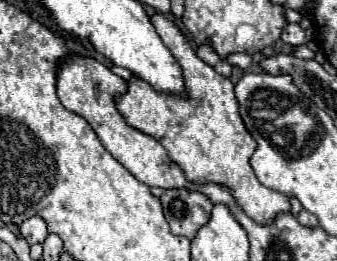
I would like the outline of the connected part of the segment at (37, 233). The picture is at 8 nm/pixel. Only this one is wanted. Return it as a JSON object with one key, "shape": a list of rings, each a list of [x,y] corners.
{"shape":[[[32,216],[20,224],[20,234],[28,240],[28,244],[38,244],[46,240],[48,228],[40,216]]]}

